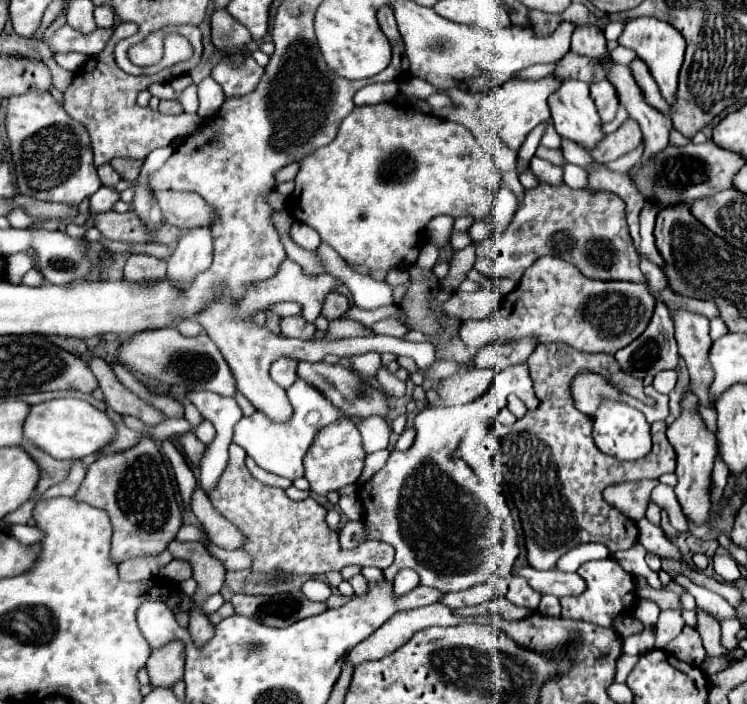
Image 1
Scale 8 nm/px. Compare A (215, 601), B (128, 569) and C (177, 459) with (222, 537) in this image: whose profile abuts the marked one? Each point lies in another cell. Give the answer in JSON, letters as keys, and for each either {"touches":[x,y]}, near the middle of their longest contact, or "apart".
{"A":"apart","B":"apart","C":{"touches":[191,495]}}

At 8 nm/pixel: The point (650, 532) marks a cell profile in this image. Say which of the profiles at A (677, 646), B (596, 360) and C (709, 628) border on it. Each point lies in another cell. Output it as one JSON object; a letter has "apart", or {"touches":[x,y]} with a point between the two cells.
{"A":"apart","B":{"touches":[637,532]},"C":"apart"}

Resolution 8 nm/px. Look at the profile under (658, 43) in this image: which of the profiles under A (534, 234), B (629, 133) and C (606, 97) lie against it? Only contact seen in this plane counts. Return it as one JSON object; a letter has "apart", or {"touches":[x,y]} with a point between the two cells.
{"A":"apart","B":"apart","C":"apart"}

